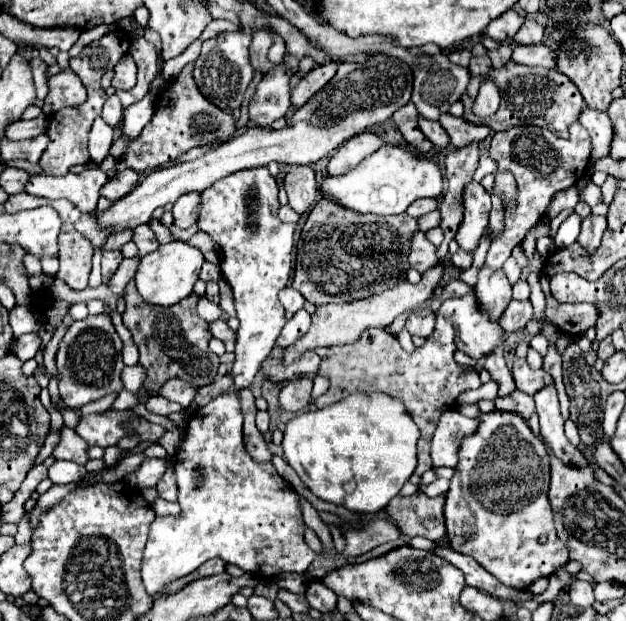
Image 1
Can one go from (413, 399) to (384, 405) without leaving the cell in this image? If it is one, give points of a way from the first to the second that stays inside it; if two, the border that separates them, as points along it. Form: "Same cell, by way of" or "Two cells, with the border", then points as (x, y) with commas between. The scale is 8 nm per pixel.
Two cells, with the border (346, 398), (351, 396), (352, 393), (370, 394), (384, 392), (392, 397), (401, 399), (407, 412), (410, 413), (414, 423), (420, 429), (420, 439)

